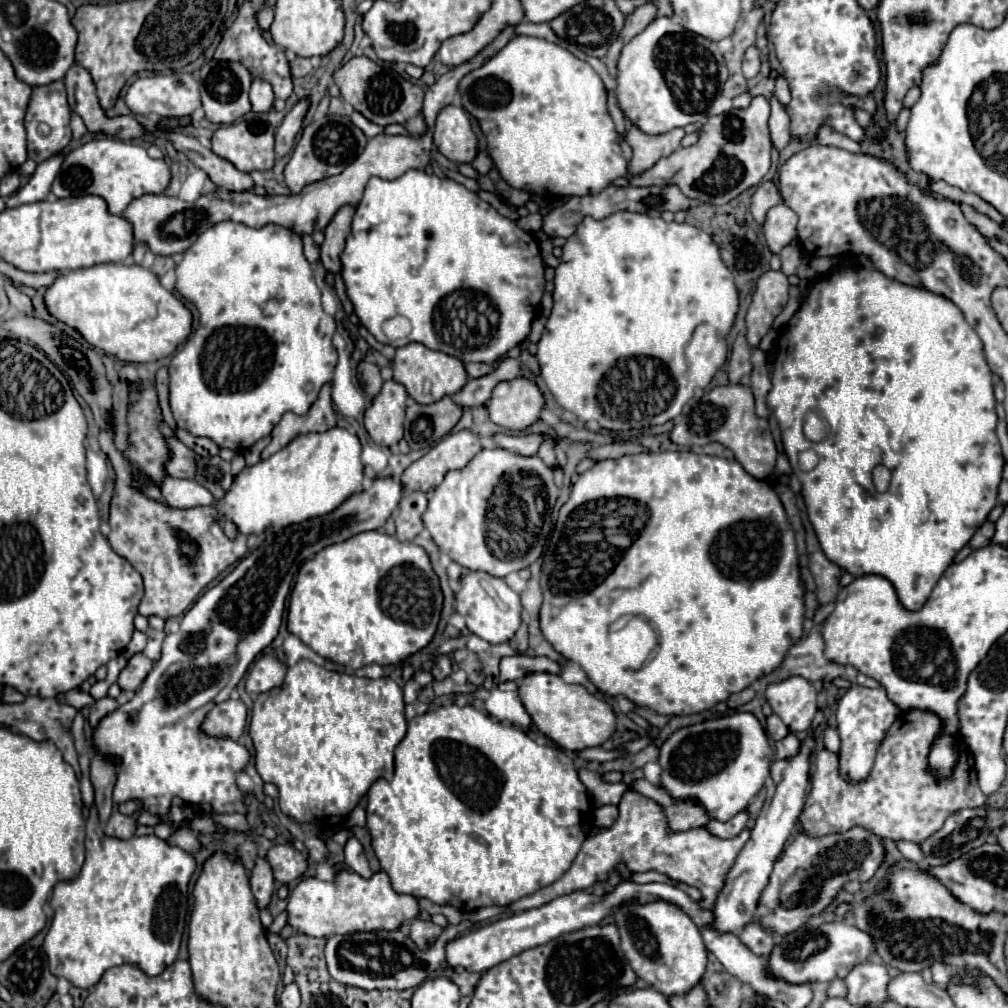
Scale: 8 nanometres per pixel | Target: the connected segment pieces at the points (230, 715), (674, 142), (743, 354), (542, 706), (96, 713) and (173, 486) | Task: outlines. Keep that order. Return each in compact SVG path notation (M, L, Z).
M226 700L220 704L214 704L214 708L208 712L202 730L210 736L230 736L232 740L238 740L246 726L246 706L242 700Z
M632 126L628 132L628 144L632 146L632 152L634 152L630 160L632 174L642 174L644 170L652 168L660 158L670 156L676 148L680 148L682 136L684 136L682 128L674 128L666 134L650 136L638 130L636 126Z
M738 334L738 338L734 340L734 346L732 346L732 352L730 352L730 360L728 360L730 382L740 382L742 376L752 372L750 354L752 354L752 346L744 340L744 334Z
M528 674L518 692L538 730L568 752L602 746L616 730L616 716L606 700L596 698L580 684L566 684L558 674Z
M104 696L104 698L100 698L100 700L96 700L94 702L94 706L90 708L90 716L88 716L88 720L90 720L90 726L94 728L108 712L114 712L118 708L118 704L116 704L116 700L114 698L110 698L110 696Z
M168 476L164 478L160 490L164 500L172 508L196 508L214 504L214 496L194 480L178 480Z

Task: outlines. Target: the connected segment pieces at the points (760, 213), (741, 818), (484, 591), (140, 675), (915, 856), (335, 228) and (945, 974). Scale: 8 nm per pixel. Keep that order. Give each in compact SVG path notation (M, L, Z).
M762 182L762 184L756 188L756 192L754 192L752 200L750 200L750 212L752 212L754 220L756 220L758 224L762 224L764 218L766 218L766 212L768 212L772 206L780 204L780 202L782 202L782 196L780 196L778 186L776 186L774 182Z
M740 812L736 814L732 820L728 822L718 822L718 820L710 820L704 828L716 836L716 838L734 838L738 836L744 828L746 828L746 822L748 822L748 812Z
M468 572L462 576L462 590L456 594L456 612L466 618L466 626L472 634L484 638L490 644L510 642L520 626L520 596L502 580L486 572Z
M134 654L126 668L120 672L118 676L118 684L122 690L130 690L130 692L136 692L140 688L140 684L144 682L144 678L148 676L148 672L152 670L154 662L150 658L146 658L144 654Z
M898 842L898 848L900 848L900 852L902 852L910 862L916 862L916 864L922 864L922 862L924 862L924 854L922 854L920 844L914 844L914 842Z
M344 206L340 208L340 212L336 212L336 216L332 218L332 222L328 224L328 228L324 230L324 244L320 246L320 260L324 264L324 268L332 274L340 274L342 272L342 262L340 262L340 254L344 250L346 244L346 236L350 232L350 224L352 224L352 216L354 216L354 206Z
M934 962L934 964L930 966L930 970L932 970L934 982L944 988L944 984L948 984L948 980L950 980L950 976L952 976L952 968L950 968L948 964L944 964L944 962Z

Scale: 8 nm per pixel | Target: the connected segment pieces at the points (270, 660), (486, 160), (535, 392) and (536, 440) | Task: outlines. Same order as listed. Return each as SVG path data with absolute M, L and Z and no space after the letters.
M266 654L266 656L258 658L246 676L248 694L256 696L260 692L278 688L284 682L284 672L286 672L286 666L276 656Z
M480 152L480 154L474 158L472 166L476 168L478 174L488 174L488 170L492 168L492 160L490 160L490 156L488 156L486 152Z
M526 378L500 382L486 404L490 420L508 430L524 430L534 424L544 408L544 396L538 386Z
M492 434L490 440L498 448L506 448L520 456L534 456L542 444L542 434Z

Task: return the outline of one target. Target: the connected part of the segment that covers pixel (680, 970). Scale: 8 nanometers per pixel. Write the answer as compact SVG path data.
M630 902L614 912L614 922L620 930L626 960L634 968L636 976L648 982L654 990L664 996L686 994L702 980L708 950L696 924L678 906L668 902L652 902L644 906Z

